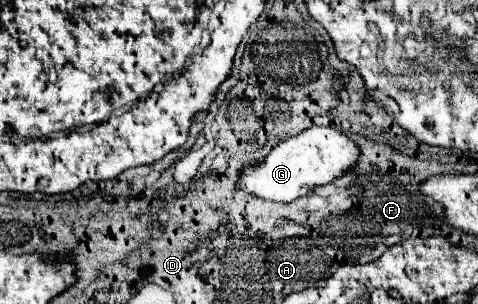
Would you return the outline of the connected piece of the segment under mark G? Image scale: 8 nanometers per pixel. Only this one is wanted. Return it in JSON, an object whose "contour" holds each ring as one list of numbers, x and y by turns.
{"contour":[[311,127,303,133,289,137,275,145,263,161,243,165,239,175,239,189,267,201,291,203,301,195,311,193,315,187,331,183,335,177,355,165,359,157,357,145,333,127]]}

